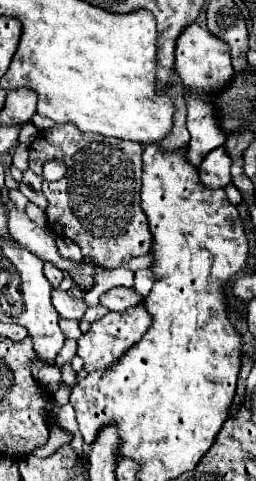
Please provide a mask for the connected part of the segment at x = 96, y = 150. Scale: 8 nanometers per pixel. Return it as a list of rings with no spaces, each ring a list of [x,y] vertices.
[[[54,124],[52,128],[48,130],[42,130],[36,140],[30,144],[30,170],[34,170],[38,176],[42,176],[42,168],[46,162],[50,160],[60,160],[66,164],[68,172],[62,180],[58,182],[42,182],[42,192],[48,200],[48,208],[46,208],[46,216],[48,216],[48,226],[54,230],[56,236],[62,236],[62,238],[70,238],[74,240],[80,248],[82,248],[82,254],[84,258],[92,260],[92,262],[98,262],[100,266],[106,266],[106,268],[118,268],[122,266],[124,262],[128,262],[130,258],[134,256],[146,256],[152,248],[152,234],[148,230],[148,218],[146,214],[142,212],[140,208],[140,186],[142,186],[142,146],[138,142],[128,142],[128,140],[120,140],[120,138],[106,138],[106,136],[100,136],[100,134],[90,134],[90,132],[80,132],[78,128],[74,128],[72,124]]]

